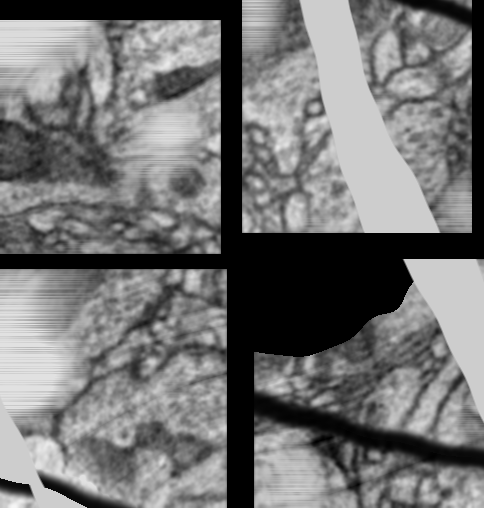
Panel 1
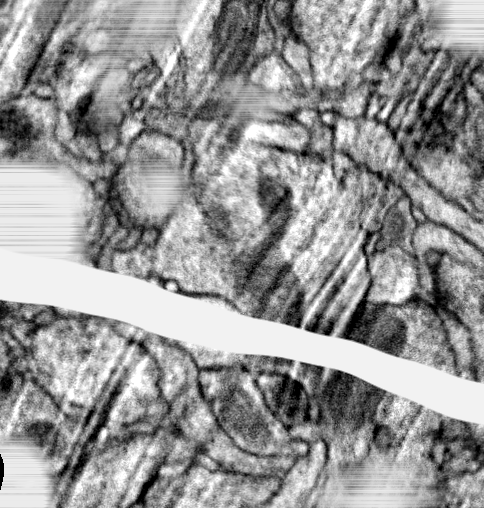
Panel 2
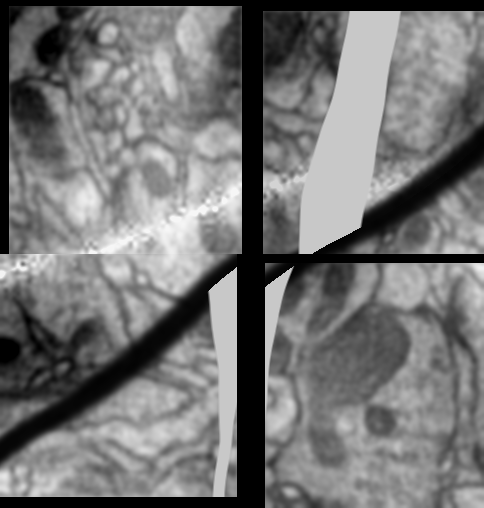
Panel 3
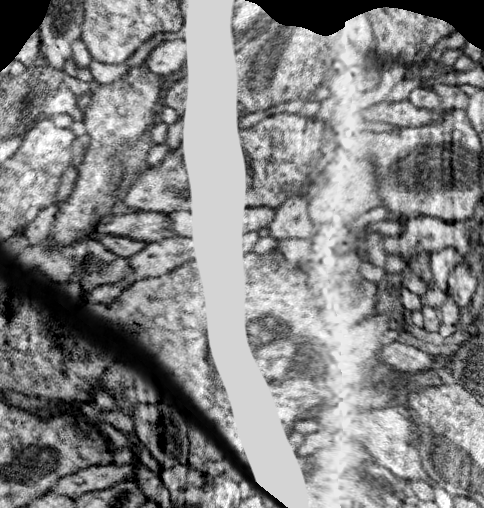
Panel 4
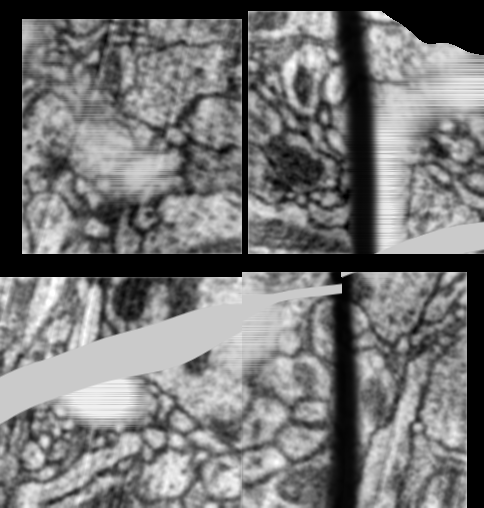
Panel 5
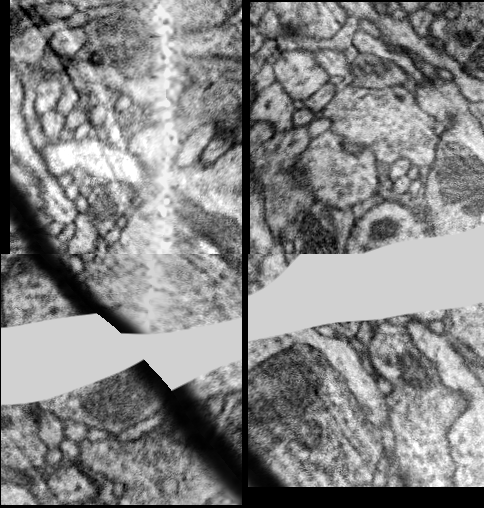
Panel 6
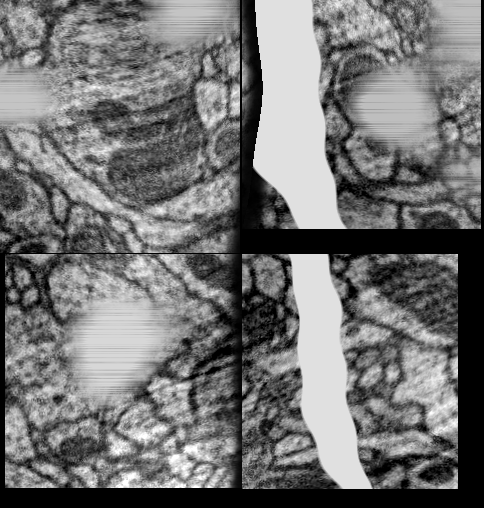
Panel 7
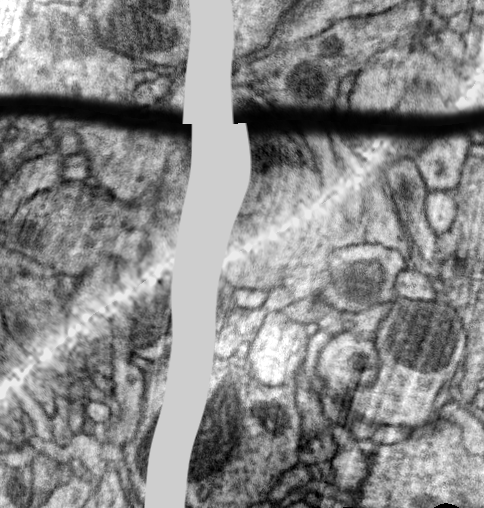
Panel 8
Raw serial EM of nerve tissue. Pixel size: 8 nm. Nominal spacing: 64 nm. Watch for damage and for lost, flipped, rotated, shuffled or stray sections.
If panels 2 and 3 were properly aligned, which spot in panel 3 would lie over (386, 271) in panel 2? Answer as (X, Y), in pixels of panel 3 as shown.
(399, 274)

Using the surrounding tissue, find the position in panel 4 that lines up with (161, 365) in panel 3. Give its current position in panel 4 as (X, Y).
(22, 240)

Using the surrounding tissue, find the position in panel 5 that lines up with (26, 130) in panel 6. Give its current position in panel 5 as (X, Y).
(53, 480)

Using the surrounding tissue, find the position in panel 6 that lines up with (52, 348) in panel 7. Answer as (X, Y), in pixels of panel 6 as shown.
(379, 138)

